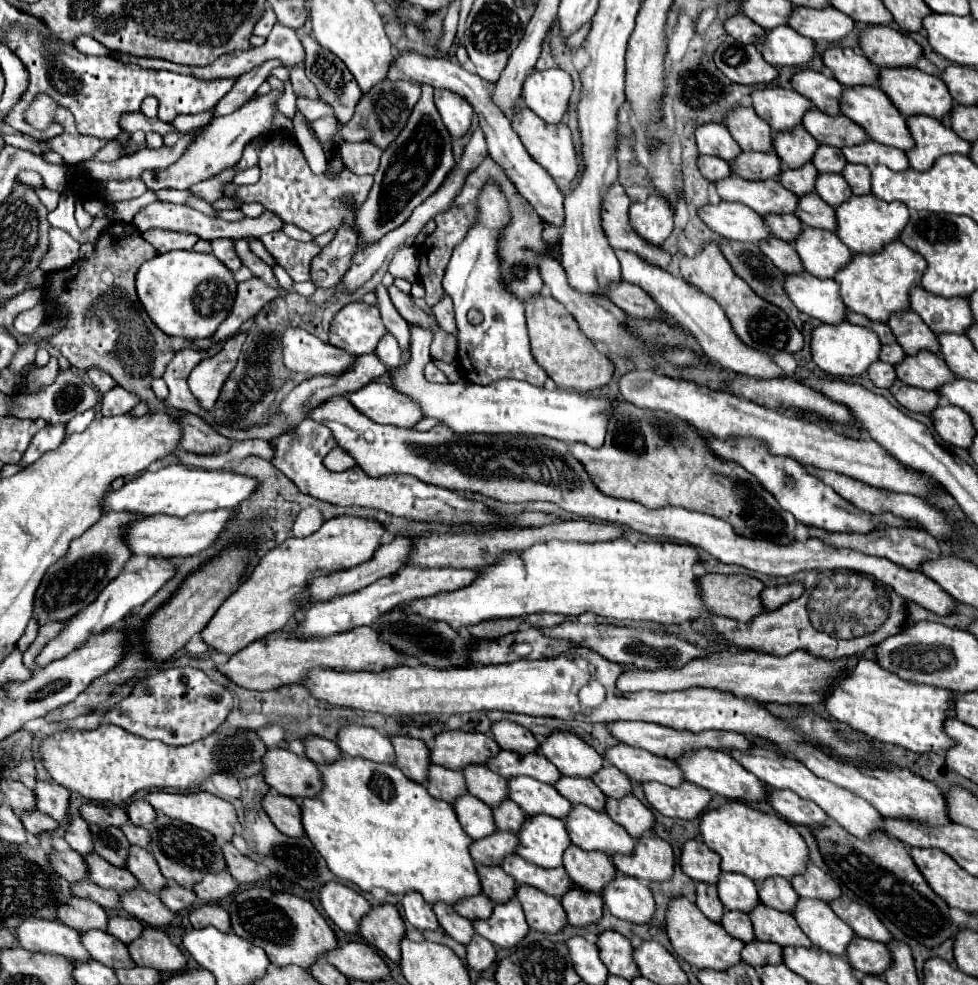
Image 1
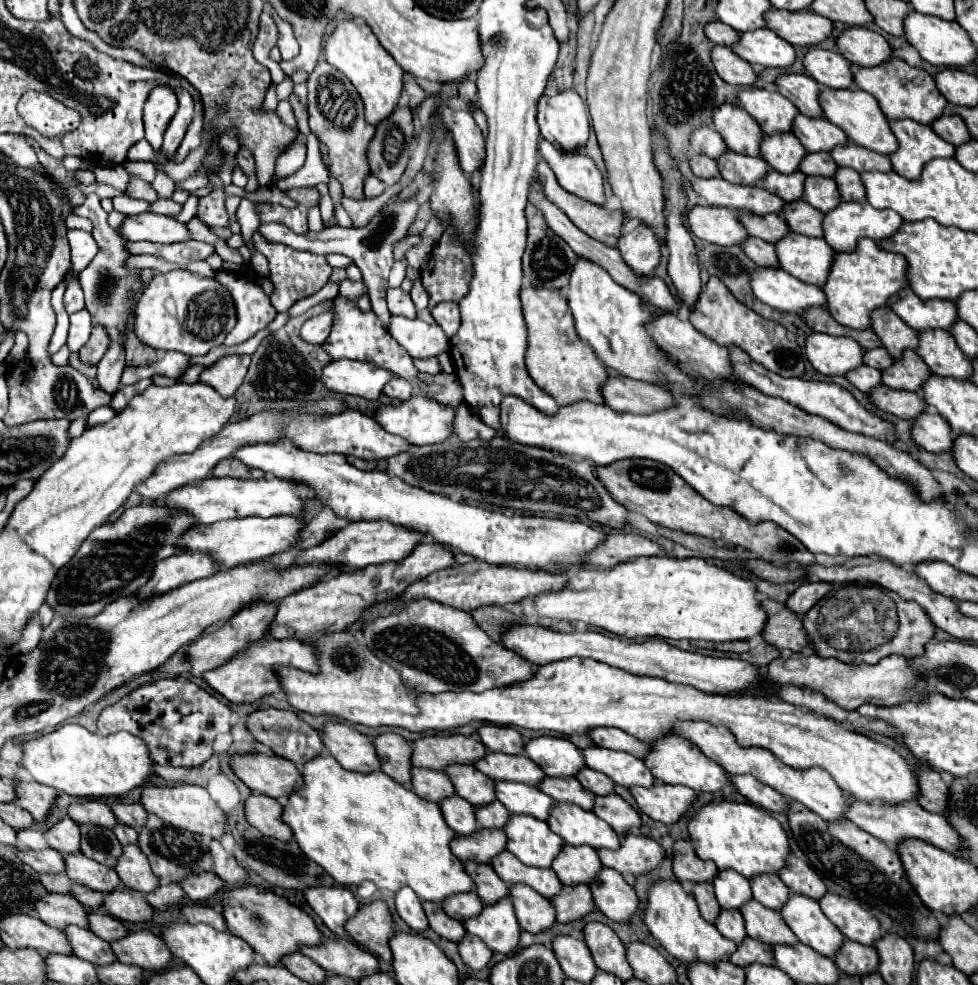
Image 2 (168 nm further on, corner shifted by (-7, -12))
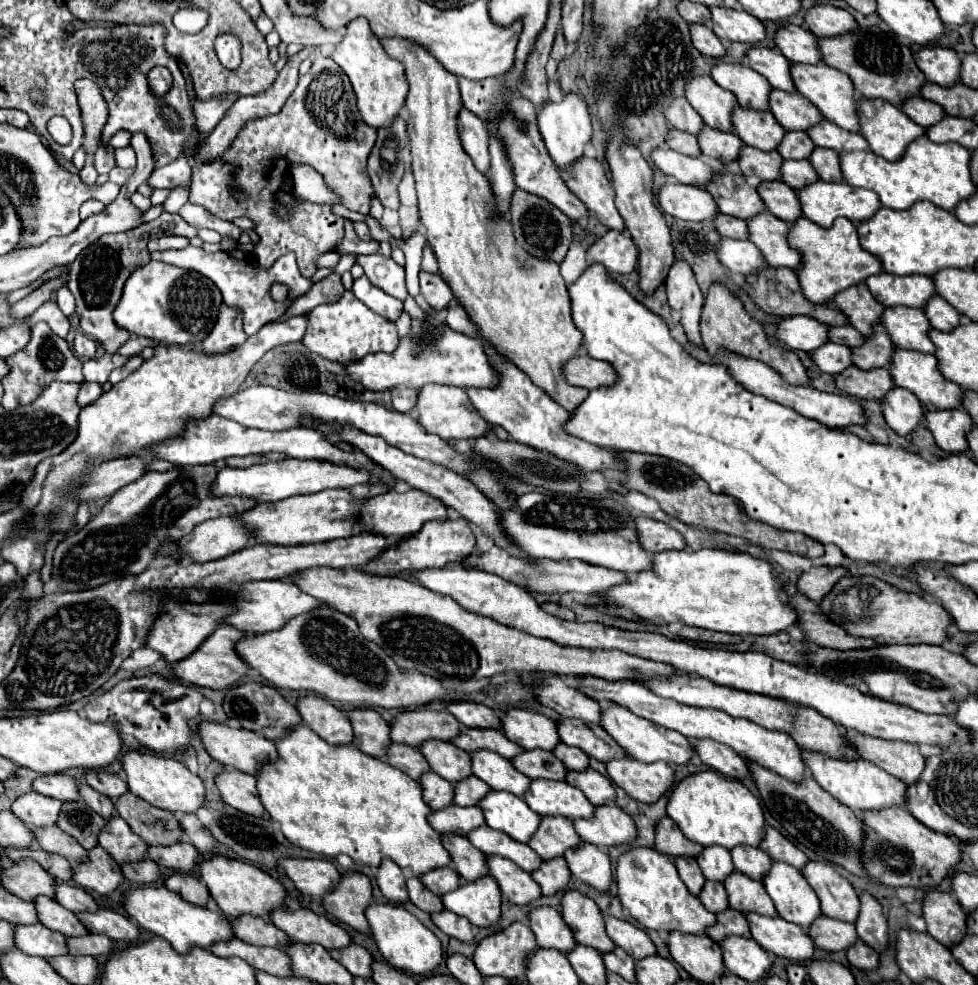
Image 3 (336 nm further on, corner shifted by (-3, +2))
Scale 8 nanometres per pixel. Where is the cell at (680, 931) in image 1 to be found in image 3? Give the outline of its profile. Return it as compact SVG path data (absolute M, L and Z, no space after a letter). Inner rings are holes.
M634 846L620 854L620 858L616 860L618 900L622 908L646 928L664 932L678 930L686 934L704 934L704 928L712 926L716 916L708 912L696 896L688 892L676 872L676 866L670 860L672 858L668 854L646 846Z

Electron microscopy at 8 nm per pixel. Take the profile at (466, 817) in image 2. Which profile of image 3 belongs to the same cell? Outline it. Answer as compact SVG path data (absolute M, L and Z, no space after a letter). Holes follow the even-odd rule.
M426 772L426 776L420 778L418 784L422 786L424 802L432 810L440 810L440 808L452 804L452 784L446 782L446 780L442 780L434 772Z

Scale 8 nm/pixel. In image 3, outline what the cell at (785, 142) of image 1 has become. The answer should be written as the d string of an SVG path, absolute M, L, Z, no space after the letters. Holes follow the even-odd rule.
M736 106L730 118L738 138L746 146L752 146L758 150L766 150L766 152L776 150L776 146L782 142L786 134L786 130L780 128L776 120L772 120L772 112L768 110L762 112L762 110L748 110L748 108Z

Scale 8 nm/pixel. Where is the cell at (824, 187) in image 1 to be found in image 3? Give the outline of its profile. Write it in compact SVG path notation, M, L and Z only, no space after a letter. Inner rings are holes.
M784 160L780 166L780 180L796 190L816 182L818 176L812 172L812 164L808 164L808 160Z

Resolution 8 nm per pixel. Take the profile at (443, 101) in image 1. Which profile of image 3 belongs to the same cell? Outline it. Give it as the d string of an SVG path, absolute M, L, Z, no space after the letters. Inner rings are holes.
M460 112L460 138L468 156L474 160L482 174L488 174L490 152L488 152L488 130L484 122L472 112Z

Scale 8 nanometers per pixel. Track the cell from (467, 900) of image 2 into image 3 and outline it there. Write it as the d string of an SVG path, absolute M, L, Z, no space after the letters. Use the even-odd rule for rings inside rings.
M440 866L440 868L420 876L420 880L436 896L442 896L442 894L454 890L456 886L460 886L460 876L450 866Z

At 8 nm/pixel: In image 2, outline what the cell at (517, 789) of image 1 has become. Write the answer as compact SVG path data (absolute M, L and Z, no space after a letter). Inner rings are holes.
M496 782L496 798L510 814L528 814L538 820L548 820L554 800L536 786L518 782Z

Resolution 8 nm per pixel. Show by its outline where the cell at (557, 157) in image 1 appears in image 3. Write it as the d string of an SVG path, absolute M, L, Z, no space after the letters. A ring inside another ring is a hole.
M584 156L584 160L578 160L572 166L568 176L562 176L566 186L584 202L588 212L596 216L604 228L618 232L626 230L624 220L614 206L614 190L610 188L606 170L598 160ZM568 176L572 176L572 180L568 180Z

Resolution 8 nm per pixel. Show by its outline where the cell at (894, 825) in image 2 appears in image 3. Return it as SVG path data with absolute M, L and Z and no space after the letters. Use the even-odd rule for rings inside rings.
M800 750L802 760L806 768L812 772L812 778L826 790L830 792L836 800L846 804L854 812L862 810L880 810L888 806L906 806L904 802L904 792L906 784L896 780L892 774L884 772L876 764L858 758L858 760L846 760L846 758L834 758L826 756L820 752L810 752L810 750Z

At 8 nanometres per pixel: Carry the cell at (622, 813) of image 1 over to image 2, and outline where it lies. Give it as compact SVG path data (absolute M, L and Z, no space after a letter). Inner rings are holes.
M618 794L612 796L596 796L596 806L592 810L598 818L608 822L618 836L626 836L630 830L640 828L642 820L638 810L634 810L624 798Z

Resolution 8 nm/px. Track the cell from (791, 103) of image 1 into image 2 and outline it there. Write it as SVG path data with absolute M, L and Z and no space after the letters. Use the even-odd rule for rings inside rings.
M746 88L738 94L740 106L758 122L764 134L792 132L792 122L798 116L798 108L784 98L760 88Z

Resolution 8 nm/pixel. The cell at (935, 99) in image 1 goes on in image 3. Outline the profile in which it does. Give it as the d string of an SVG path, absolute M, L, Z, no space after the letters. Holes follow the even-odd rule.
M856 28L846 34L838 34L832 38L818 38L820 54L824 64L844 72L850 76L854 88L864 98L882 98L894 106L900 106L906 98L916 96L920 86L926 82L924 74L916 66L912 52L906 44L900 44L894 34L870 28Z

